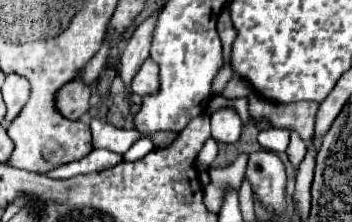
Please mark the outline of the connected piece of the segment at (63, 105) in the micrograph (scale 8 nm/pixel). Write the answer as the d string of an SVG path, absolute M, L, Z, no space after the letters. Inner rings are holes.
M72 80L56 96L56 106L68 120L78 120L90 110L90 86L82 80Z

